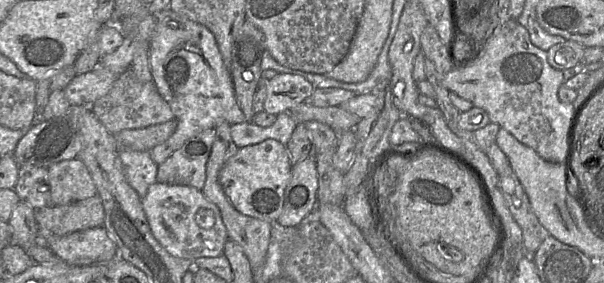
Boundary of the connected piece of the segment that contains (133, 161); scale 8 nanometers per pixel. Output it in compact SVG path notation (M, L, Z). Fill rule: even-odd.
M120 149L120 158L127 182L142 199L147 194L149 187L157 182L157 164L154 162L150 151Z

